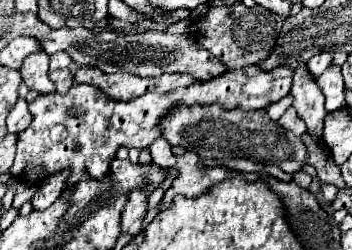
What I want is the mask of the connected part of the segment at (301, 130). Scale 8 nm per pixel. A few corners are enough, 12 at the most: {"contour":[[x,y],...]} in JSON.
{"contour":[[295,108],[277,120],[281,128],[305,134],[305,122],[295,114]]}

